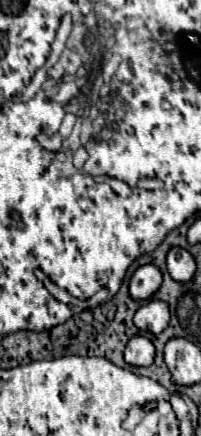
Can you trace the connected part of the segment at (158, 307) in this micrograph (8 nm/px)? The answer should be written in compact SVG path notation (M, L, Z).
M157 299L145 303L135 313L135 325L141 331L151 331L155 335L161 333L169 325L169 305Z

